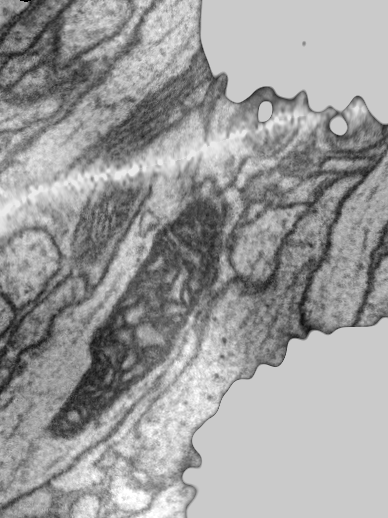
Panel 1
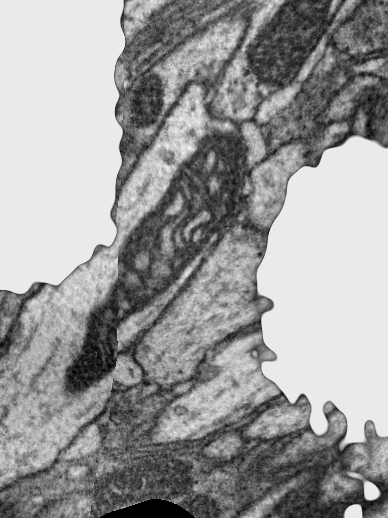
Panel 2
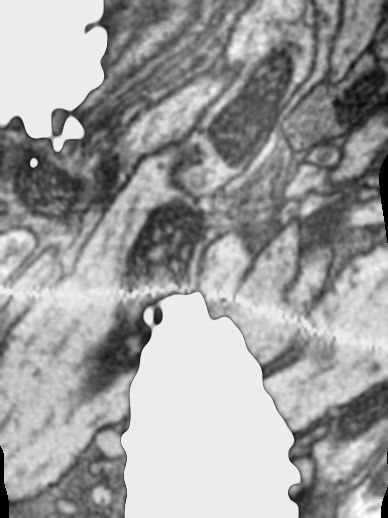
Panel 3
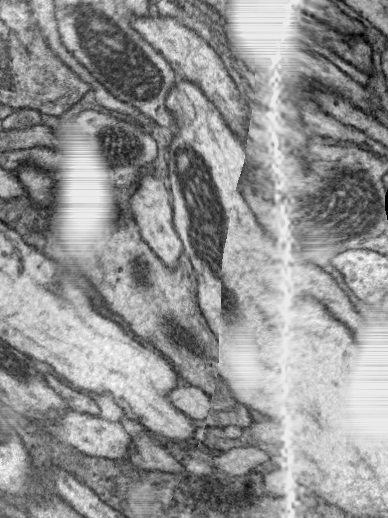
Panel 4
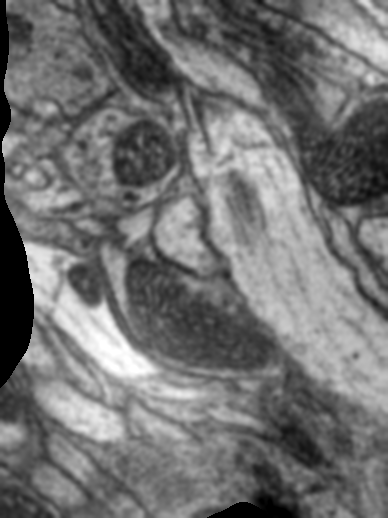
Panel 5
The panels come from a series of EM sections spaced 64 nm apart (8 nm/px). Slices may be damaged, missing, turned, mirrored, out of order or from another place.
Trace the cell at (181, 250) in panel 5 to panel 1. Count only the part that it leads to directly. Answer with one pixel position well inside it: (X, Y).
(254, 255)

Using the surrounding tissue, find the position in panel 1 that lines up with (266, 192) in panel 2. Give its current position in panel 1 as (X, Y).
(245, 253)

